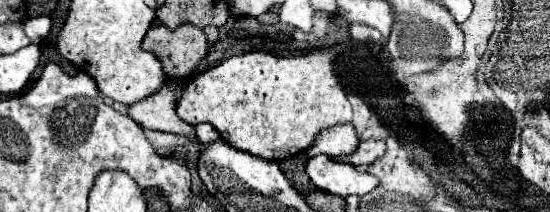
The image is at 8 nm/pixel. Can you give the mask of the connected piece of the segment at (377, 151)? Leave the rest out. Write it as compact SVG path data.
M361 141L359 149L353 155L349 155L349 157L337 157L337 161L345 161L345 163L351 163L355 167L371 165L377 159L381 159L385 155L385 151L387 151L385 141Z

